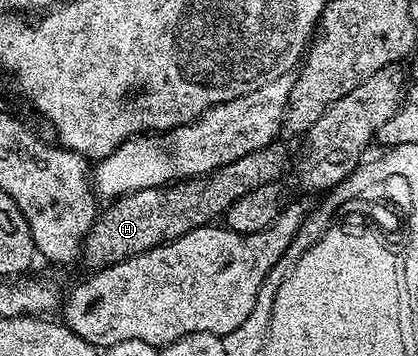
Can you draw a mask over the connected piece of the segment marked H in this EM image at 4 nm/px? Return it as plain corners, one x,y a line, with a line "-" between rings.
277,141
258,149
254,153
246,153
238,161
230,161
230,165
222,165
214,169
210,175
198,175
195,179
181,179
171,185
162,187
147,187
141,191
132,191
129,195
119,196
108,208
101,210
92,222
92,229
84,236
82,244
82,259
92,266
92,269
109,267
135,255
141,255
155,247
161,247
171,239
182,237
199,227
207,227
213,221
225,214
238,197
246,197
254,189
267,183
283,180
284,170
288,167
288,147
284,141

